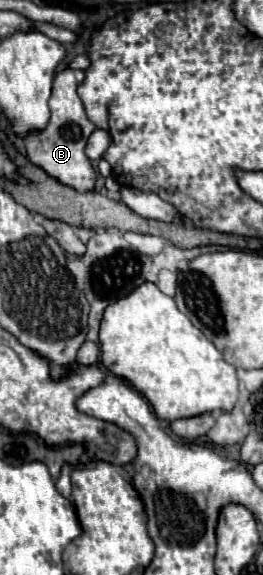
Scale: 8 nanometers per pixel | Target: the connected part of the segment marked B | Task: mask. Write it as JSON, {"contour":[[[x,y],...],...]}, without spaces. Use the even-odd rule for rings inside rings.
{"contour":[[[66,68],[60,74],[56,74],[54,84],[52,84],[52,98],[50,98],[52,118],[50,118],[48,126],[42,130],[30,130],[24,136],[26,154],[28,154],[30,162],[40,166],[42,170],[46,170],[48,176],[56,178],[58,182],[62,182],[66,186],[76,188],[78,192],[92,190],[96,186],[96,176],[98,176],[98,172],[90,164],[88,156],[84,154],[84,146],[86,146],[90,134],[96,130],[96,124],[86,118],[82,100],[78,98],[78,92],[76,92],[78,84],[82,84],[82,80],[84,80],[82,70]]]}

